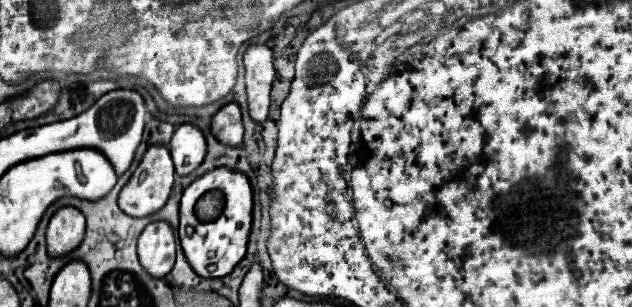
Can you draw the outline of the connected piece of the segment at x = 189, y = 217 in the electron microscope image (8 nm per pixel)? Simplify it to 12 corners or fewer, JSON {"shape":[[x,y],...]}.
{"shape":[[211,170],[183,192],[179,240],[197,276],[245,256],[253,190]]}

